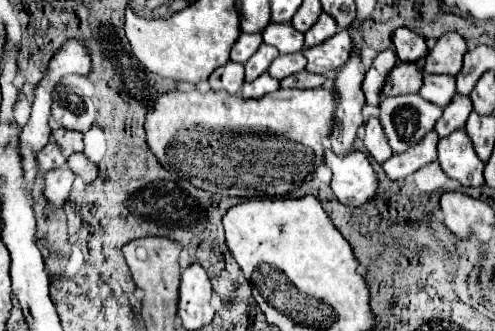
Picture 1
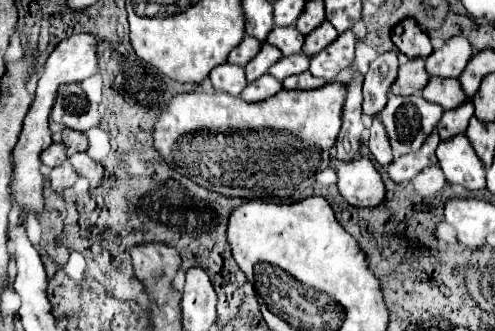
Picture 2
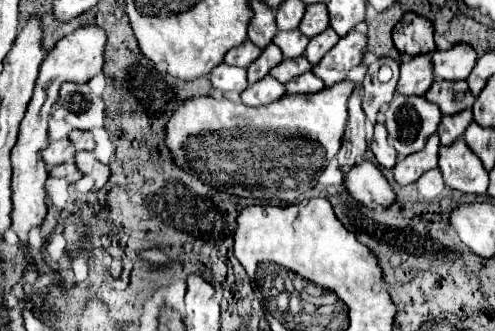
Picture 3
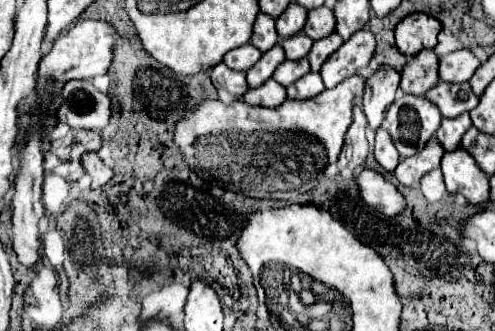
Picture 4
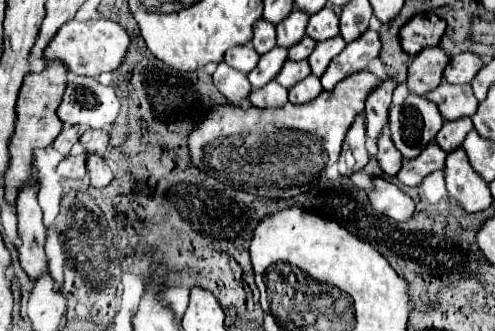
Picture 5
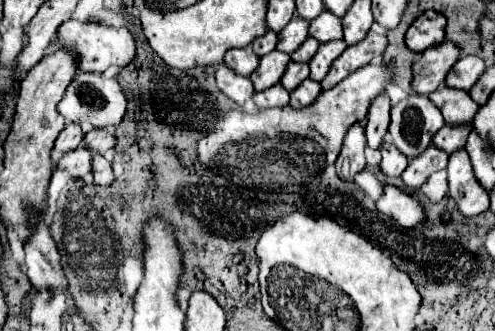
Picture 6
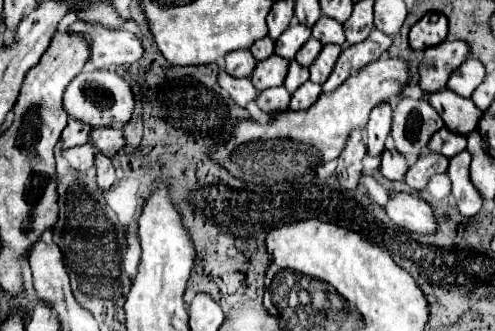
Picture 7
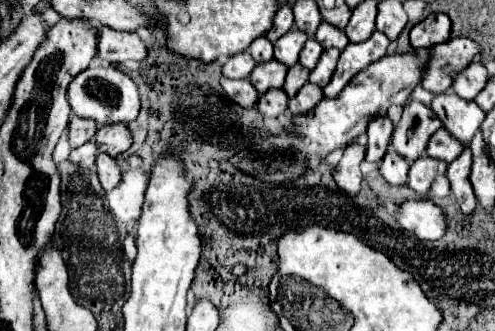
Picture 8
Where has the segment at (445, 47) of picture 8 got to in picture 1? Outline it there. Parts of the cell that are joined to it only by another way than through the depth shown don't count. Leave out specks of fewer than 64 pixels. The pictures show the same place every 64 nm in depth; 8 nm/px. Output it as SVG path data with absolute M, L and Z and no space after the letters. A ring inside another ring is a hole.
M398 62L384 84L384 96L400 96L400 94L418 92L422 86L422 76L424 72L418 64Z

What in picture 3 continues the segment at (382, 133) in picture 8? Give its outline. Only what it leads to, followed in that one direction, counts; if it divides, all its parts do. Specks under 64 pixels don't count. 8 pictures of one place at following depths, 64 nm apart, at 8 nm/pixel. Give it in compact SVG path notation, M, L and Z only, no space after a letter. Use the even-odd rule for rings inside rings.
M376 60L372 66L368 66L368 74L362 82L364 88L364 98L362 98L362 108L366 118L376 124L380 110L392 102L396 94L396 82L398 82L398 64L394 60ZM382 66L390 66L392 78L388 82L378 80L378 72Z

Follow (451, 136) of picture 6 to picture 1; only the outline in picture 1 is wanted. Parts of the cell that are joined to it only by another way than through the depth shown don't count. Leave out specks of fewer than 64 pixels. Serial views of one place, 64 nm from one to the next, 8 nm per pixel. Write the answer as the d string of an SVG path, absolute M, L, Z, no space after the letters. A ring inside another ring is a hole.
M456 96L456 100L452 104L448 104L448 108L444 108L442 118L436 122L436 132L440 138L450 136L456 130L462 130L466 126L466 120L472 112L472 100L468 96Z

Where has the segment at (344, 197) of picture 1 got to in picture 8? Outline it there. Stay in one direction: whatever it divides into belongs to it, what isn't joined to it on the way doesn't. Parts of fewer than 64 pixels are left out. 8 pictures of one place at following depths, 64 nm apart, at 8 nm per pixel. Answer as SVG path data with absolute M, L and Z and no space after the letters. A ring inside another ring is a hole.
M408 200L400 206L398 222L404 230L414 232L420 240L440 240L446 232L446 216L430 200Z

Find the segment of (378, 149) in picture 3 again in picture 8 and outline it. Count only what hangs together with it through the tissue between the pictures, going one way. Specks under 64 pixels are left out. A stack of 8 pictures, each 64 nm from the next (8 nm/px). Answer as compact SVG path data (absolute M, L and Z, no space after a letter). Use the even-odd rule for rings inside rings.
M388 150L386 152L386 156L382 160L380 174L384 176L384 180L390 186L402 186L402 184L406 184L408 170L410 170L410 164L400 154L396 154L394 150Z

